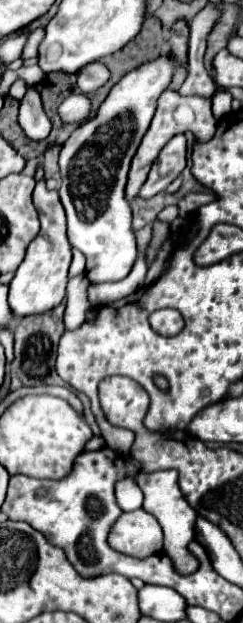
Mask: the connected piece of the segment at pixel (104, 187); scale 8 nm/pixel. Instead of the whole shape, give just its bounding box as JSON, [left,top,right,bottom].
[60,53,176,283]

